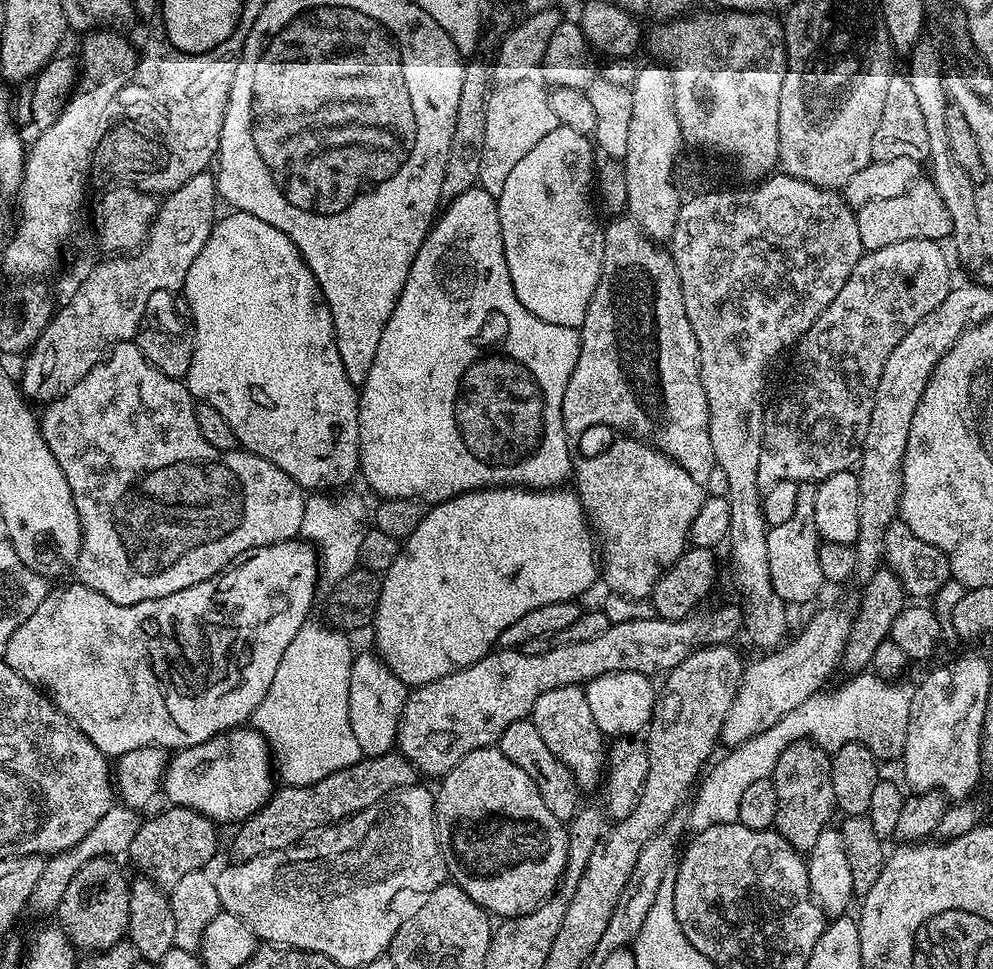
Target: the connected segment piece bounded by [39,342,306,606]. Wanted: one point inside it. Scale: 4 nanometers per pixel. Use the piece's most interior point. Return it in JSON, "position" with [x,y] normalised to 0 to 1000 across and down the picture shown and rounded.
{"position":[161,526]}

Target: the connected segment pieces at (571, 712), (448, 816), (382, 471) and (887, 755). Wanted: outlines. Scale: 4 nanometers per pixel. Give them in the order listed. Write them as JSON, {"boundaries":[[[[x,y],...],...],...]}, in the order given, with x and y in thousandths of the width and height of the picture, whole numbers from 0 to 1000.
{"boundaries":[[[[583,706],[562,708],[562,712],[550,712],[536,730],[535,745],[546,757],[546,766],[554,770],[554,778],[562,782],[578,799],[578,807],[585,818],[592,819],[605,812],[610,801],[610,761],[602,753],[598,745],[598,736],[594,734],[594,724],[590,724],[588,710]]],[[[503,771],[482,772],[473,774],[465,786],[461,786],[442,806],[443,814],[438,814],[437,825],[439,828],[439,863],[443,866],[443,877],[447,880],[447,888],[451,891],[451,904],[466,918],[478,933],[482,933],[488,941],[499,947],[515,947],[525,945],[534,939],[538,939],[547,930],[552,928],[561,916],[564,915],[564,906],[568,903],[568,895],[572,889],[572,857],[569,847],[558,844],[550,828],[546,828],[546,819],[542,819],[542,811],[526,795],[526,791],[518,791],[510,778],[506,778]]],[[[482,192],[469,196],[469,200],[461,200],[461,204],[450,207],[449,214],[440,222],[434,237],[431,238],[431,244],[428,245],[425,250],[421,262],[413,275],[413,283],[409,287],[409,295],[405,295],[405,303],[401,308],[401,312],[393,324],[393,328],[385,341],[385,353],[381,353],[381,357],[378,359],[377,378],[373,378],[373,382],[369,384],[369,394],[361,405],[363,411],[362,486],[365,488],[365,495],[367,491],[368,497],[380,508],[380,513],[390,514],[392,516],[396,516],[397,514],[413,514],[414,516],[420,515],[428,518],[442,518],[444,516],[452,516],[458,512],[464,512],[467,508],[480,508],[483,504],[502,504],[505,502],[527,502],[530,504],[539,504],[541,506],[546,504],[559,504],[567,501],[569,498],[568,494],[570,494],[571,491],[573,494],[573,492],[577,490],[576,474],[572,467],[572,457],[570,456],[568,437],[566,436],[566,411],[570,407],[570,394],[574,394],[574,386],[582,374],[582,365],[584,364],[584,345],[579,338],[564,336],[558,332],[550,332],[546,328],[534,324],[530,320],[530,316],[526,316],[526,312],[522,312],[522,308],[518,303],[518,295],[514,291],[514,279],[510,275],[510,262],[506,254],[506,229],[504,228],[499,208],[501,203],[495,202],[488,194]]],[[[878,691],[859,697],[857,701],[855,706],[850,706],[839,714],[821,714],[816,720],[812,720],[812,724],[808,724],[808,729],[800,729],[796,737],[783,741],[783,745],[779,745],[775,753],[759,757],[759,762],[740,769],[734,775],[737,776],[734,780],[727,781],[725,785],[722,783],[712,794],[713,802],[711,797],[700,816],[701,828],[697,832],[697,842],[695,838],[696,853],[698,850],[698,856],[704,857],[724,850],[742,849],[745,844],[743,832],[747,828],[747,815],[752,815],[755,807],[774,804],[781,794],[788,774],[805,764],[817,764],[835,778],[853,768],[867,768],[876,773],[887,786],[905,785],[910,779],[914,746],[918,740],[919,707],[917,710],[914,706],[906,706],[910,704],[899,704],[883,698]]]]}

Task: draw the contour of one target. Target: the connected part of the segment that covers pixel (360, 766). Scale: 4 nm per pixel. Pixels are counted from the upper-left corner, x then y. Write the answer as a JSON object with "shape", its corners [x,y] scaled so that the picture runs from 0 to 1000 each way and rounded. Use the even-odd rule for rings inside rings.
{"shape":[[[396,774],[384,780],[364,782],[356,786],[356,791],[336,795],[336,799],[328,799],[324,807],[316,807],[312,811],[279,812],[273,824],[237,856],[234,879],[238,883],[235,884],[239,889],[251,888],[292,875],[303,870],[311,861],[377,832],[377,828],[389,824],[389,819],[423,809],[424,805],[424,798],[419,796],[414,784],[410,784],[402,774]]]}

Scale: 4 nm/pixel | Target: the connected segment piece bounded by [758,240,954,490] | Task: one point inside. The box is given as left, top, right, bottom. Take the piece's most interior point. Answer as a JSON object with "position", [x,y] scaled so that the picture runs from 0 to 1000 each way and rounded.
{"position":[814,448]}

